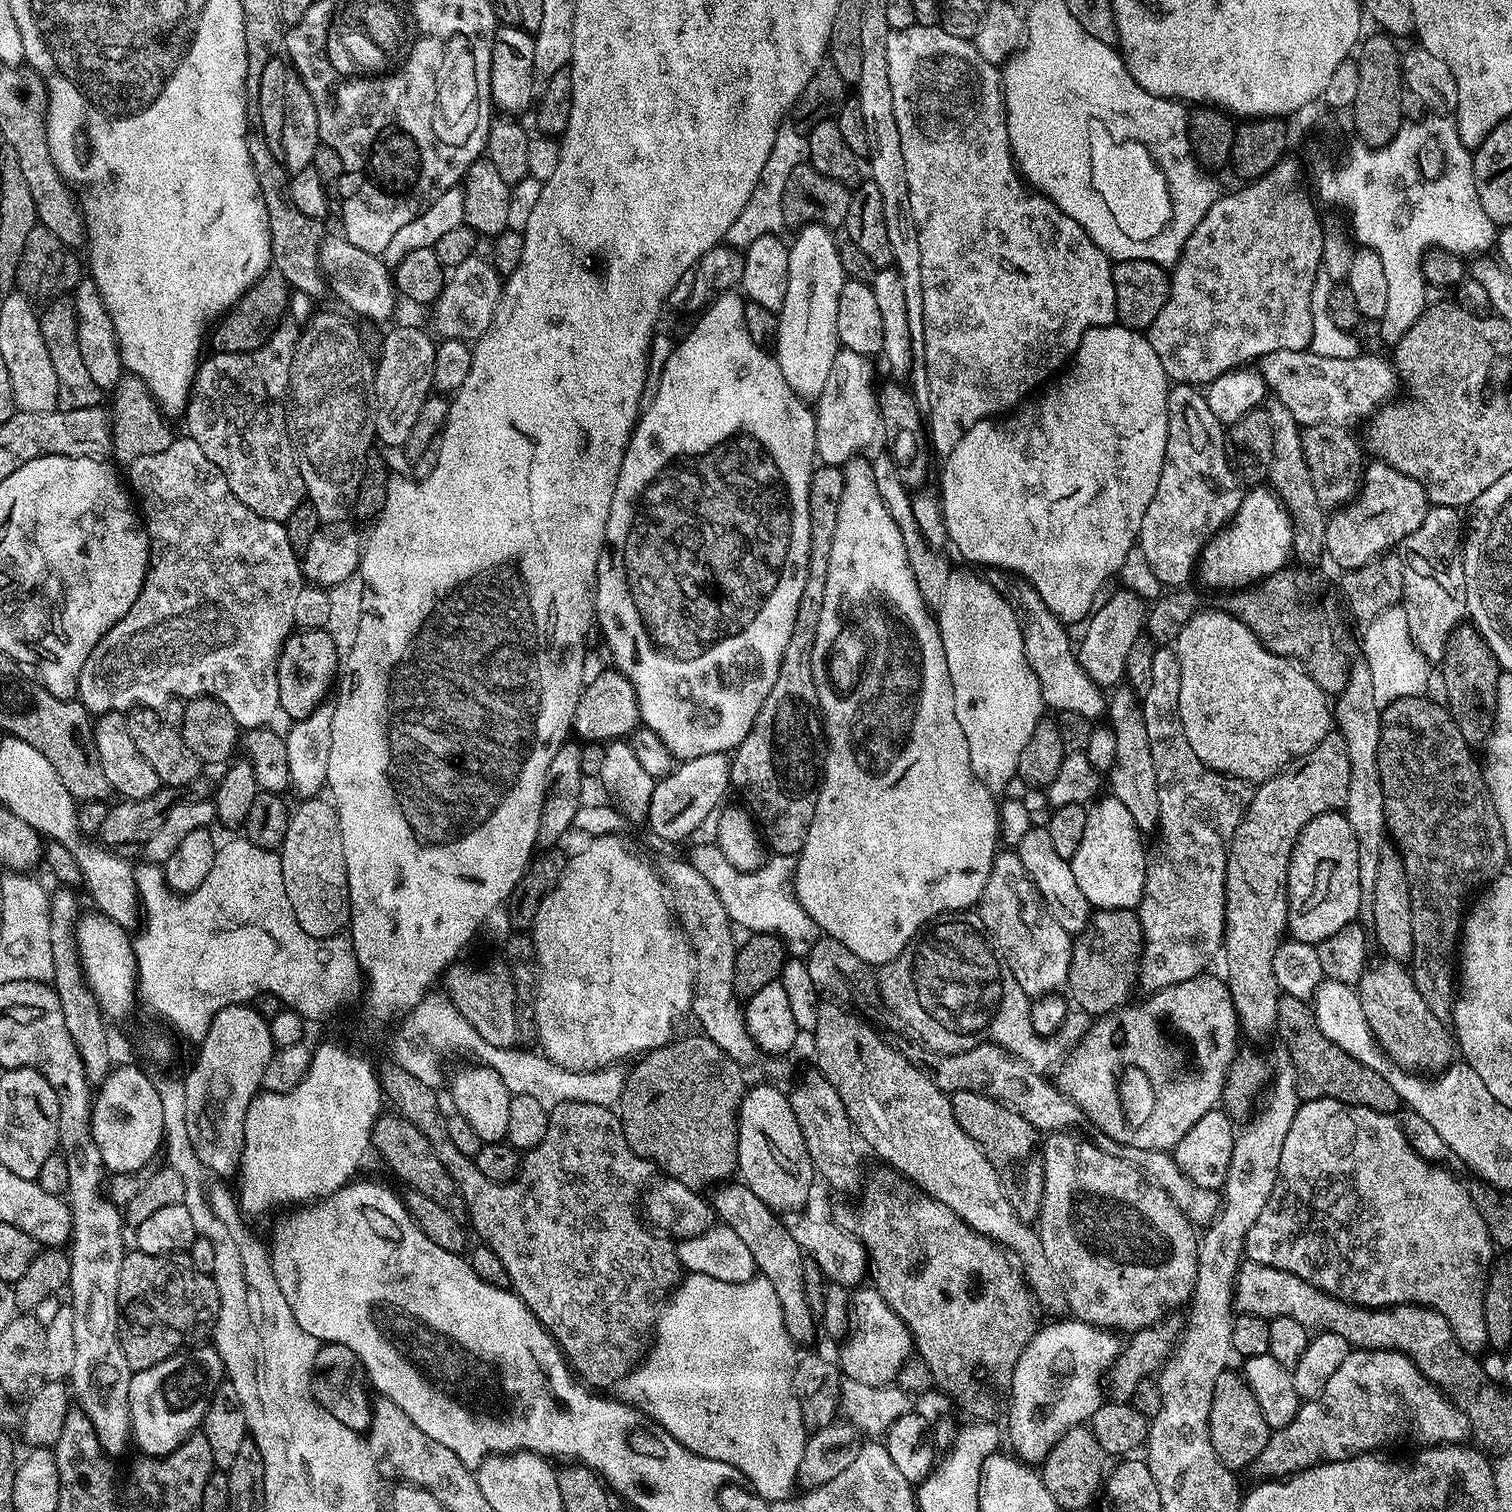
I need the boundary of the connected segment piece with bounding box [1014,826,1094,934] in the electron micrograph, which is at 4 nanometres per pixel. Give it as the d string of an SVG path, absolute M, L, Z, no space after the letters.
M1033 826L1030 830L1026 830L1022 842L1014 850L1022 866L1026 866L1026 874L1034 882L1036 893L1044 901L1044 906L1054 918L1054 922L1058 922L1058 926L1062 926L1062 930L1070 934L1083 932L1094 909L1086 902L1086 894L1082 894L1081 888L1078 887L1071 863L1055 853L1047 827Z

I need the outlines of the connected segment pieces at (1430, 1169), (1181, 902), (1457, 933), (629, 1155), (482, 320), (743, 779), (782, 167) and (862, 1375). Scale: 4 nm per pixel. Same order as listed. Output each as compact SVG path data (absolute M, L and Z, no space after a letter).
M1330 1098L1303 1101L1300 1109L1294 1114L1294 1122L1290 1122L1290 1130L1286 1134L1286 1142L1282 1145L1282 1158L1278 1158L1278 1178L1274 1182L1274 1190L1270 1190L1270 1198L1266 1198L1266 1206L1262 1206L1262 1214L1258 1214L1258 1222L1254 1222L1254 1226L1250 1226L1250 1230L1244 1239L1244 1255L1251 1263L1265 1264L1270 1268L1289 1272L1306 1281L1310 1286L1314 1286L1318 1291L1325 1292L1327 1296L1334 1296L1336 1299L1344 1300L1347 1304L1354 1304L1358 1308L1392 1308L1395 1304L1423 1302L1427 1307L1434 1309L1450 1324L1450 1330L1454 1330L1454 1338L1458 1338L1458 1342L1465 1350L1473 1354L1480 1354L1480 1351L1485 1351L1488 1348L1486 1317L1482 1310L1482 1294L1486 1290L1488 1270L1494 1263L1494 1257L1492 1257L1494 1245L1490 1234L1486 1230L1486 1222L1482 1222L1482 1214L1478 1214L1478 1206L1474 1206L1474 1202L1470 1198L1469 1181L1467 1179L1464 1180L1464 1176L1466 1177L1466 1169L1458 1158L1458 1154L1454 1154L1454 1150L1450 1150L1450 1146L1446 1146L1446 1142L1442 1142L1441 1136L1434 1131L1434 1126L1430 1126L1430 1122L1426 1122L1426 1118L1422 1118L1417 1112L1411 1110L1375 1112L1369 1108L1354 1108L1350 1104L1343 1104Z
M1160 646L1152 654L1152 678L1142 692L1144 725L1154 758L1154 774L1158 778L1158 814L1160 815L1160 848L1164 857L1160 864L1149 863L1144 896L1140 899L1138 915L1144 935L1144 952L1140 955L1139 987L1151 994L1189 980L1205 971L1204 963L1212 955L1219 953L1224 938L1224 875L1228 861L1228 845L1244 811L1250 806L1253 789L1249 781L1239 780L1206 767L1198 754L1190 750L1186 734L1180 725L1178 714L1178 686L1180 671L1175 651L1168 646Z
M1427 695L1403 696L1401 700L1395 700L1391 706L1383 709L1380 717L1380 741L1378 742L1378 766L1380 777L1384 783L1384 818L1386 832L1394 843L1394 847L1400 851L1400 857L1406 870L1406 878L1410 886L1410 902L1412 903L1412 921L1414 922L1414 950L1410 961L1410 971L1414 978L1414 986L1418 986L1418 994L1430 1006L1432 1013L1442 1021L1452 1019L1452 1004L1456 1000L1458 991L1458 945L1462 939L1462 925L1466 915L1466 909L1470 904L1470 897L1479 893L1481 889L1492 883L1498 876L1505 875L1508 864L1508 852L1510 846L1506 842L1506 834L1502 830L1502 822L1498 818L1498 810L1492 801L1492 795L1488 793L1488 784L1484 780L1481 761L1476 760L1473 745L1462 738L1462 730L1458 730L1458 722L1454 722L1451 712L1443 703L1435 704L1428 700Z
M395 1062L389 1064L389 1068L385 1072L379 1073L383 1095L387 1099L389 1096L401 1108L397 1109L405 1120L410 1121L418 1130L422 1130L422 1134L430 1142L430 1146L434 1146L434 1154L438 1154L442 1166L446 1166L446 1170L450 1170L454 1182L458 1182L458 1190L462 1190L464 1204L468 1207L467 1219L472 1220L473 1229L471 1228L471 1231L473 1233L476 1231L483 1244L490 1250L494 1250L494 1254L498 1254L498 1258L502 1258L502 1266L506 1266L506 1274L510 1274L511 1291L520 1297L521 1302L536 1315L540 1325L553 1336L556 1343L560 1345L561 1352L568 1357L573 1373L583 1383L596 1390L615 1389L620 1381L635 1372L647 1357L648 1349L654 1339L656 1317L660 1315L661 1307L667 1301L672 1289L682 1279L676 1244L667 1235L649 1227L642 1219L642 1212L638 1207L642 1200L642 1193L649 1187L650 1181L648 1179L651 1178L652 1172L654 1173L654 1165L630 1150L630 1142L626 1142L626 1134L620 1125L619 1115L612 1108L594 1106L590 1102L562 1102L550 1109L546 1138L542 1138L542 1142L538 1142L538 1146L529 1148L523 1153L520 1170L516 1173L515 1178L509 1184L495 1184L490 1182L490 1178L486 1178L486 1174L482 1174L482 1170L478 1170L473 1157L462 1154L462 1150L458 1150L458 1146L454 1146L454 1142L450 1139L448 1116L440 1109L440 1100L436 1097L438 1095L437 1089L428 1088L421 1080L414 1078L414 1074L410 1074L399 1064Z
M473 254L470 258L466 258L466 262L462 262L457 268L451 269L450 275L444 281L444 288L440 291L434 307L431 309L432 320L436 323L437 337L446 340L466 340L475 342L480 339L482 334L486 334L486 330L490 326L490 322L496 313L496 307L500 301L500 290L502 287L502 277L496 268L492 265L491 259L480 257L480 254Z
M820 466L813 471L808 491L812 553L808 555L808 577L802 590L802 598L798 602L794 630L782 654L778 682L774 682L774 690L766 694L766 702L762 702L762 710L758 710L758 718L754 718L750 734L746 734L744 741L734 749L734 755L730 760L731 787L734 792L736 788L737 794L744 799L741 800L743 807L751 812L765 845L778 856L796 856L802 850L806 834L810 830L810 822L814 818L820 781L824 775L826 733L820 715L818 690L814 686L812 651L814 634L818 634L818 622L822 618L822 598L826 598L826 566L830 558L830 546L834 542L834 526L838 522L838 506L842 502L843 489L844 473L839 467Z
M785 122L778 125L778 134L774 134L774 147L770 149L770 158L766 158L766 166L762 166L762 178L758 178L758 186L754 194L750 194L750 202L734 218L726 237L727 243L737 250L747 250L751 244L762 236L779 233L785 227L784 216L780 213L782 194L786 190L786 178L790 178L794 166L809 163L807 135L795 123Z
M857 1287L851 1293L850 1311L848 1313L848 1334L843 1337L841 1344L844 1345L840 1348L838 1363L841 1373L847 1379L853 1380L854 1382L864 1382L866 1386L886 1388L897 1379L899 1371L903 1368L903 1364L913 1355L914 1345L912 1343L912 1335L908 1332L906 1325L894 1314L894 1310L890 1310L890 1306L886 1306L886 1302L876 1292L875 1287L864 1287Z

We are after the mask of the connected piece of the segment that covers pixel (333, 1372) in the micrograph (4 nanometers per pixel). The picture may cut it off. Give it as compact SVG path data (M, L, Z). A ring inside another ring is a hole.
M321 1343L318 1358L314 1358L312 1396L327 1412L334 1414L334 1418L338 1418L342 1426L350 1426L350 1430L361 1434L367 1433L371 1427L374 1396L370 1391L364 1363L360 1361L358 1354L354 1354L354 1350L350 1350L350 1346Z

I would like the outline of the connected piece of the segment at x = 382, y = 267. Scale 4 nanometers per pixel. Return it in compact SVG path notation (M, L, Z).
M328 234L320 243L320 269L324 271L331 292L333 290L337 298L349 308L349 313L357 312L368 320L388 320L395 314L398 293L394 276L380 256L358 250L358 246L345 240L343 235Z

